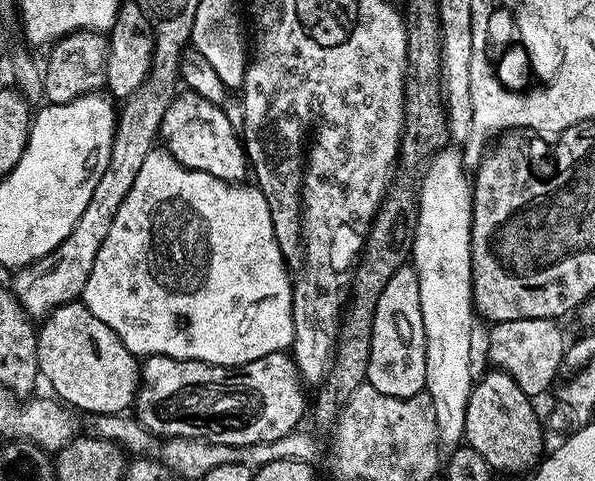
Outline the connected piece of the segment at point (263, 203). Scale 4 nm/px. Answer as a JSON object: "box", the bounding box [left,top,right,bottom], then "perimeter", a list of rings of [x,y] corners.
{"box":[80,150,294,366],"perimeter":[[[151,150],[144,160],[140,172],[136,175],[132,188],[120,203],[112,218],[112,224],[104,238],[91,273],[88,274],[87,284],[80,297],[104,326],[108,326],[124,342],[129,352],[139,358],[147,356],[171,356],[177,360],[199,360],[220,366],[240,366],[248,362],[256,362],[256,358],[264,358],[273,352],[286,352],[294,342],[294,323],[292,322],[292,298],[290,292],[290,274],[282,257],[280,246],[276,242],[276,234],[272,226],[272,214],[268,210],[268,202],[257,186],[246,182],[231,182],[212,178],[212,174],[204,174],[200,170],[184,167],[171,152]]]}

